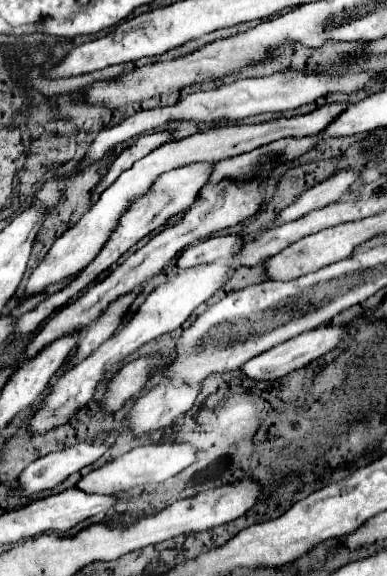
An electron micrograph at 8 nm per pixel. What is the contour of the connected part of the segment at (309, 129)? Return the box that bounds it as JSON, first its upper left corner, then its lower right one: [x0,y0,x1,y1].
[19,102,349,304]

